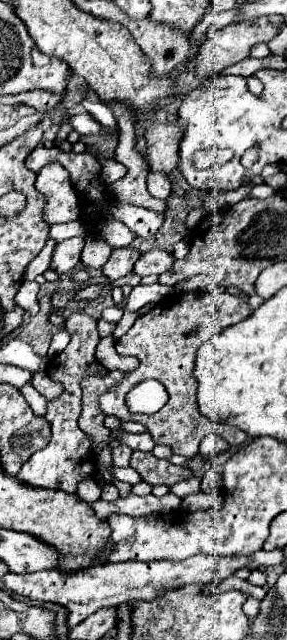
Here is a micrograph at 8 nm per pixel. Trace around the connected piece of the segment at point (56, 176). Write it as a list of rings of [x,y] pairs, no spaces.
[[[50,163],[38,171],[36,189],[46,195],[48,207],[44,209],[44,219],[48,223],[68,223],[78,219],[80,201],[76,195],[76,187],[68,179],[68,171],[60,167],[60,163]]]

